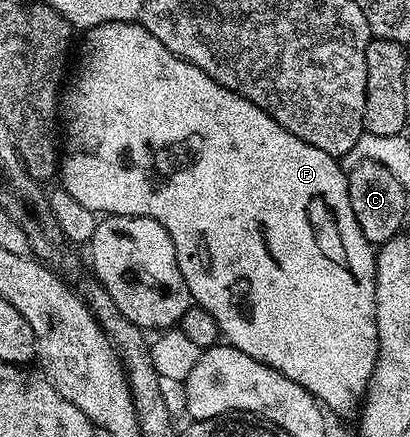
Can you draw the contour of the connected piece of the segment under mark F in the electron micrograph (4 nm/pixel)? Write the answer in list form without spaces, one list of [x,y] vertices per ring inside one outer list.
[[[138,21],[101,24],[86,31],[82,38],[83,47],[79,50],[79,63],[75,66],[75,82],[68,81],[61,94],[61,130],[65,137],[61,142],[57,178],[63,181],[60,182],[62,189],[67,190],[73,200],[95,211],[96,215],[135,214],[138,218],[152,218],[161,223],[175,245],[177,264],[181,268],[181,276],[185,276],[192,303],[205,308],[205,312],[217,320],[226,345],[289,376],[289,380],[301,384],[301,388],[309,391],[330,413],[332,410],[343,418],[351,413],[354,415],[371,385],[371,376],[379,359],[379,329],[375,323],[377,250],[369,240],[365,240],[357,224],[357,216],[353,216],[347,174],[339,167],[340,159],[329,156],[329,152],[321,152],[321,148],[313,148],[313,144],[305,144],[305,140],[297,140],[293,132],[281,128],[281,124],[257,108],[257,104],[217,84],[213,76],[169,52],[169,48],[165,48],[165,44],[161,44],[161,40],[157,40],[157,36],[153,36],[153,32],[146,30]]]

